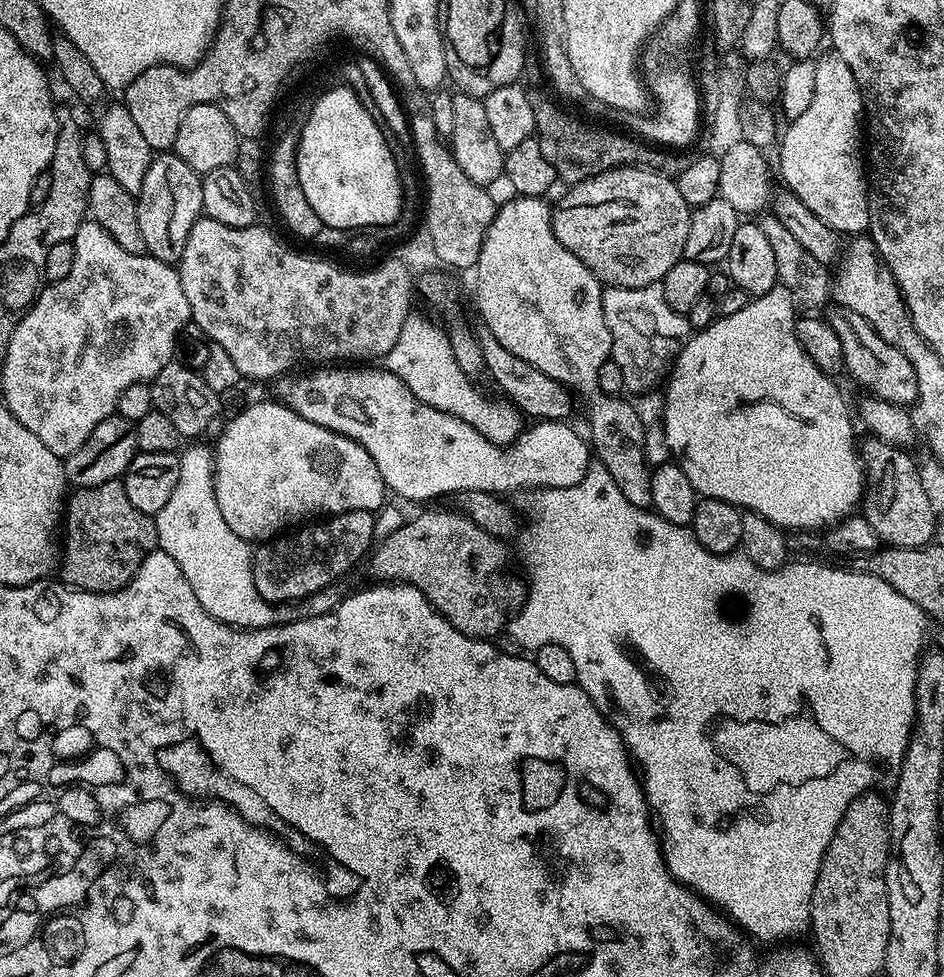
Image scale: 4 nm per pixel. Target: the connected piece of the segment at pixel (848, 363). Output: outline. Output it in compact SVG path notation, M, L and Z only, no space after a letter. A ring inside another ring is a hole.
M837 307L836 312L827 313L826 319L838 334L838 342L842 342L842 358L844 372L852 375L865 389L878 400L885 400L891 404L901 406L915 405L918 395L918 378L914 374L914 366L902 350L898 350L890 342L886 342L871 326L858 314L850 310Z

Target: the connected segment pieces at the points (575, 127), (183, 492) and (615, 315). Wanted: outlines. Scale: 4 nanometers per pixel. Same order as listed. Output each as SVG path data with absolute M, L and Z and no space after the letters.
M536 96L532 101L534 106L534 122L536 123L535 135L542 146L542 154L546 154L546 159L550 161L550 166L556 168L556 175L561 181L565 180L565 185L571 186L581 184L584 180L598 175L599 172L608 172L611 168L651 168L654 172L661 172L663 176L673 178L680 176L686 166L690 166L693 161L691 155L681 154L676 150L665 150L660 146L649 146L639 139L631 140L628 136L623 136L620 132L607 132L604 128L591 128L588 124L583 124L576 116L571 116L564 108L559 108L552 100L547 100L544 96Z
M204 442L193 443L196 444L193 448L185 447L179 453L178 486L174 486L174 494L170 494L166 506L154 517L159 551L170 554L170 558L178 562L178 570L186 574L186 582L190 582L190 590L194 590L194 598L224 624L232 628L270 628L285 623L289 609L271 604L258 594L258 586L254 586L253 549L249 541L238 538L238 534L226 526L222 510L218 510L218 498L212 485L214 452L209 445L207 448L200 443Z
M659 284L645 288L604 288L602 314L612 339L611 359L622 370L625 389L632 392L648 392L665 383L671 373L676 355L684 349L690 335L690 325L685 313L670 310L666 294Z

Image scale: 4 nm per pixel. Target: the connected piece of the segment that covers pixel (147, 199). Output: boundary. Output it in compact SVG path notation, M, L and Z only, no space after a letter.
M164 150L153 155L150 162L150 170L146 170L144 188L136 197L136 209L138 210L138 230L142 230L142 242L146 242L146 253L163 264L179 265L182 258L182 250L186 250L186 238L190 238L190 226L199 220L204 207L202 206L202 176L195 172L182 158L176 156L175 151Z

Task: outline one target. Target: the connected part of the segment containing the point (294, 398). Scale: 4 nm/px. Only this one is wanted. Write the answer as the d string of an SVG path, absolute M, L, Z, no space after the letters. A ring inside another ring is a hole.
M320 366L315 370L308 370L305 376L296 376L300 374L285 374L275 381L275 395L279 397L283 403L288 405L290 410L294 410L298 414L302 414L302 418L306 418L306 422L314 422L318 426L326 426L326 430L334 430L338 434L342 434L346 438L350 438L354 442L358 442L366 450L366 454L370 454L370 458L374 458L374 462L378 466L378 470L384 479L385 489L389 493L392 492L396 496L401 496L404 500L436 500L439 496L448 496L459 494L461 492L491 492L493 494L508 494L504 492L516 492L519 488L523 490L535 490L537 488L569 488L570 486L578 486L578 482L582 482L582 478L588 473L590 467L590 444L587 439L584 440L571 428L571 423L563 420L541 420L533 423L533 428L525 427L520 435L512 441L511 444L505 445L494 444L485 438L482 434L478 434L478 430L474 430L474 426L470 426L468 422L462 422L462 418L454 418L454 414L446 414L442 410L434 410L434 406L426 406L426 402L422 402L410 390L410 386L406 386L406 382L402 382L402 378L398 378L393 372L385 370L380 366Z

